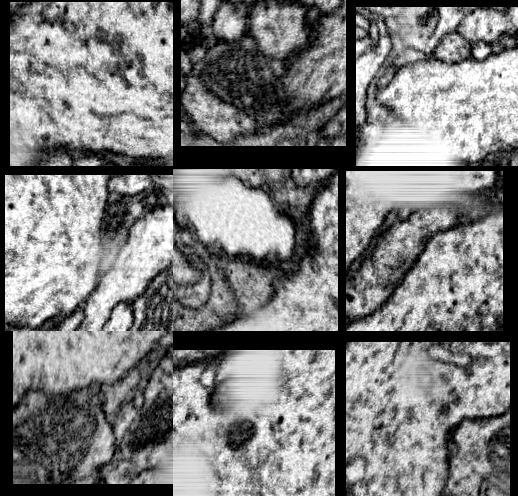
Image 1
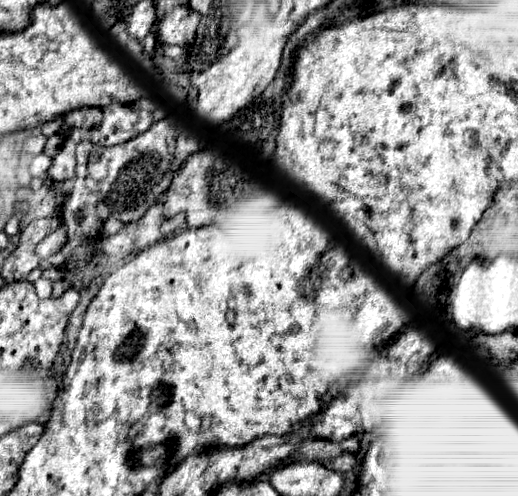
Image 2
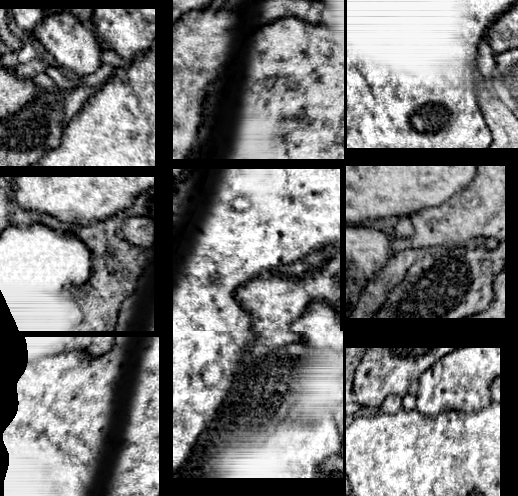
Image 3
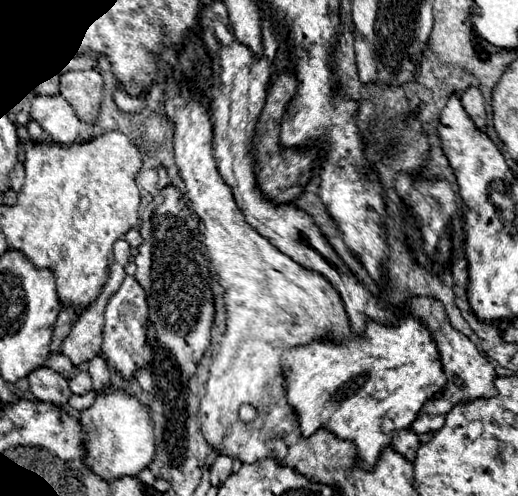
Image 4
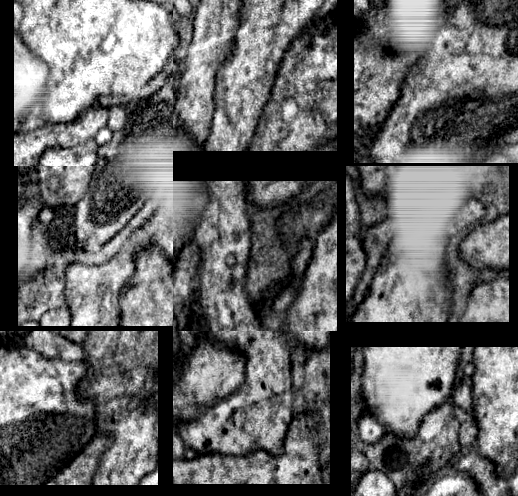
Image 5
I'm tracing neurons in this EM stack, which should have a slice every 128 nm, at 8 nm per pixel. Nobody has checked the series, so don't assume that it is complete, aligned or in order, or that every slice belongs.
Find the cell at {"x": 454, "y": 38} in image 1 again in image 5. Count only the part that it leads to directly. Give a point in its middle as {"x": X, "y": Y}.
{"x": 116, "y": 116}

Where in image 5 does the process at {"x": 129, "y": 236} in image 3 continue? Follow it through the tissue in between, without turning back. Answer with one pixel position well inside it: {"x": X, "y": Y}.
{"x": 470, "y": 210}

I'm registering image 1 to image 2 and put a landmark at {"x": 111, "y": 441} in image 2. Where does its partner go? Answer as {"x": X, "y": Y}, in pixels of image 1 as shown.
{"x": 298, "y": 396}

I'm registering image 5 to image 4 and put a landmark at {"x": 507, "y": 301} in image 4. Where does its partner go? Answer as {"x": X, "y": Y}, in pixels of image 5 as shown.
{"x": 369, "y": 408}

